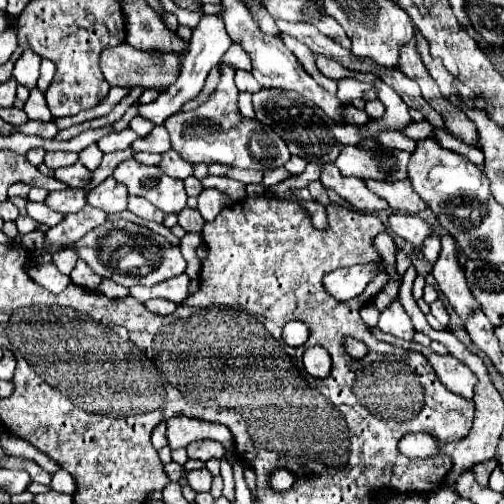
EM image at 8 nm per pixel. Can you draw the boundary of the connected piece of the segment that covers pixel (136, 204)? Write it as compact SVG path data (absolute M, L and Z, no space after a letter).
M128 197L128 211L132 211L134 215L148 219L148 221L156 221L162 223L164 221L164 213L160 213L160 209L156 209L154 205L150 205L148 201L144 201L144 197Z

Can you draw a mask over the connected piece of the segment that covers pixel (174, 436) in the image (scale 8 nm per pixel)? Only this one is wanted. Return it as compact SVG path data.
M172 417L166 421L166 437L168 447L188 447L194 441L211 439L220 441L228 451L232 451L232 435L228 433L228 427L220 423L202 421L192 417Z

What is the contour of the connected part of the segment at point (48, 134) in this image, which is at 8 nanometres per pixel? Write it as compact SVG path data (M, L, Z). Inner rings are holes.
M54 119L50 121L26 121L24 125L18 125L18 131L24 135L40 135L46 139L54 139L58 133L58 127Z

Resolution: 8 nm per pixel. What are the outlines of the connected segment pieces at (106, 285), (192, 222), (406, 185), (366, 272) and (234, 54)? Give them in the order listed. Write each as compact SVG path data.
M104 279L104 281L100 283L98 291L100 291L102 295L106 295L106 297L112 297L112 299L116 299L116 297L126 297L126 295L128 295L128 289L122 287L122 285L116 285L112 279Z
M186 207L186 209L182 209L182 211L178 213L178 225L180 225L184 231L188 231L188 233L192 233L192 231L202 231L204 219L202 219L200 211Z
M364 179L366 187L380 195L382 199L388 201L388 205L398 211L398 213L420 213L426 209L426 203L422 197L412 189L410 179L402 181L374 181L374 179Z
M354 265L348 269L336 269L328 273L328 277L324 277L324 287L338 301L348 301L364 291L368 281L372 279L372 273L376 273L372 265Z
M232 43L223 55L222 62L235 69L241 69L249 72L252 70L252 62L249 55L236 43Z

